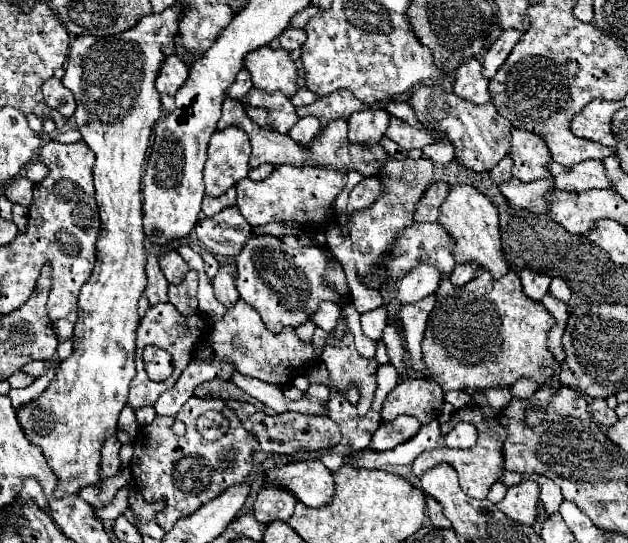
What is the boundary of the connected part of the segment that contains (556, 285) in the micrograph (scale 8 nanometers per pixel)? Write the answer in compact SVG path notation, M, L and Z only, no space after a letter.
M555 277L555 279L551 281L551 287L549 287L549 293L551 293L551 295L553 295L555 299L563 301L563 303L567 303L567 301L569 301L569 297L571 297L571 291L569 291L567 283L565 283L563 279L559 279L559 277Z

